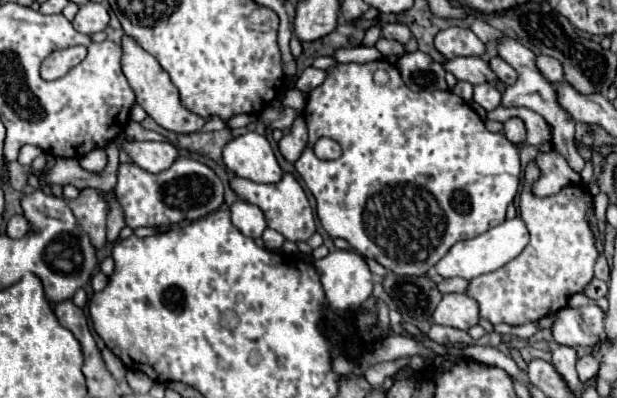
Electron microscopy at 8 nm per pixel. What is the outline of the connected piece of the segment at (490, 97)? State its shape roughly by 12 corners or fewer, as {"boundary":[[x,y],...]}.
{"boundary":[[483,82],[473,88],[473,100],[485,110],[501,102],[497,82]]}

